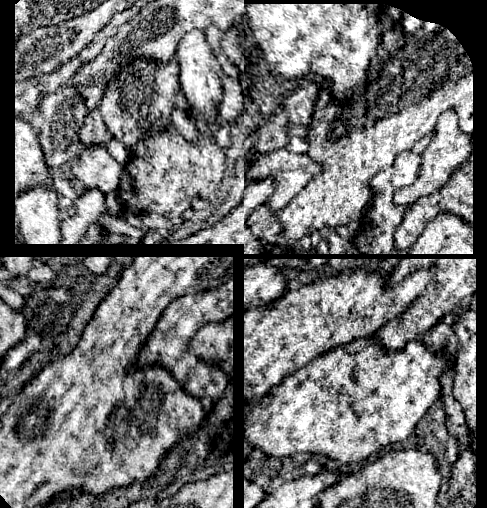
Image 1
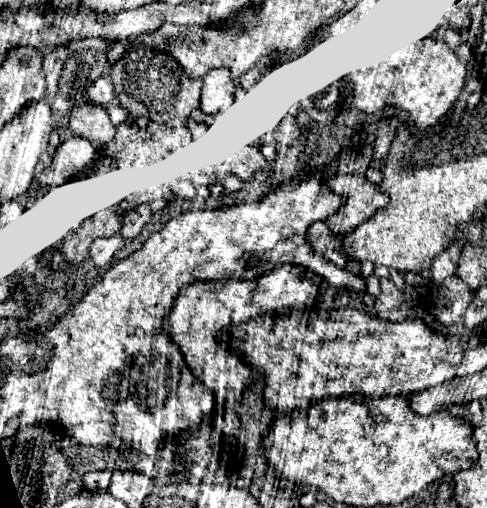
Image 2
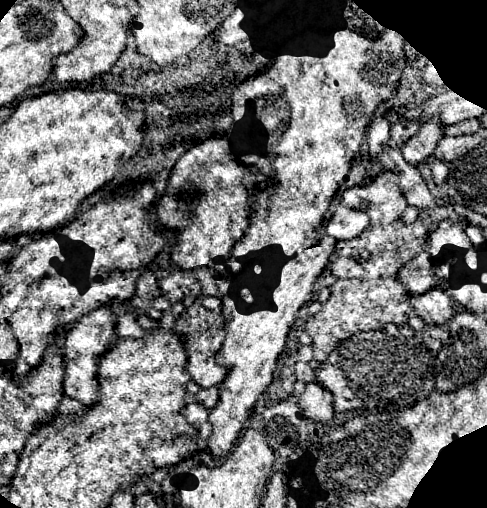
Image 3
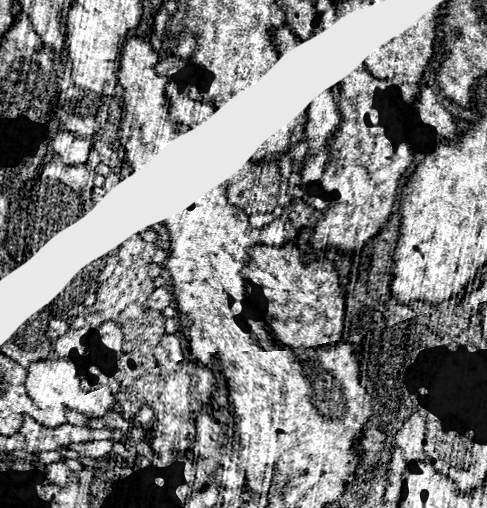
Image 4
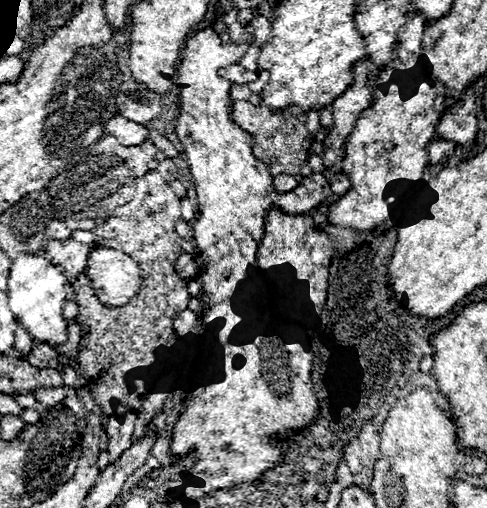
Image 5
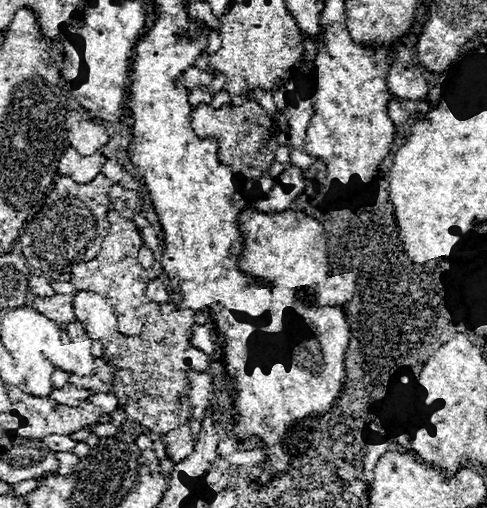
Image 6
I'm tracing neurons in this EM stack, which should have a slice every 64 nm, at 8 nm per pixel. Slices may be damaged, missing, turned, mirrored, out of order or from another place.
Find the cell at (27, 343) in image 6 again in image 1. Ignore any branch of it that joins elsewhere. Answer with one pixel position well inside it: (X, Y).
(37, 213)

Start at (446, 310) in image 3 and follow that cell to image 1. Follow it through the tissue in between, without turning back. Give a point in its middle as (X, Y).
(97, 169)

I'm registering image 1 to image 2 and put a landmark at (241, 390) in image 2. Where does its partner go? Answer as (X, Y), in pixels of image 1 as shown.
(226, 379)

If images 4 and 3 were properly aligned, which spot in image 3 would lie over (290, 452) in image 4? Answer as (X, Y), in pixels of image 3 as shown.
(326, 113)

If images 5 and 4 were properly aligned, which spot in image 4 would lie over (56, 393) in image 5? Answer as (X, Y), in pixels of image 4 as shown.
(107, 445)

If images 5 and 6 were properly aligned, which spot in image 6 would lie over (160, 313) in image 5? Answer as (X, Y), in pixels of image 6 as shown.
(168, 337)

